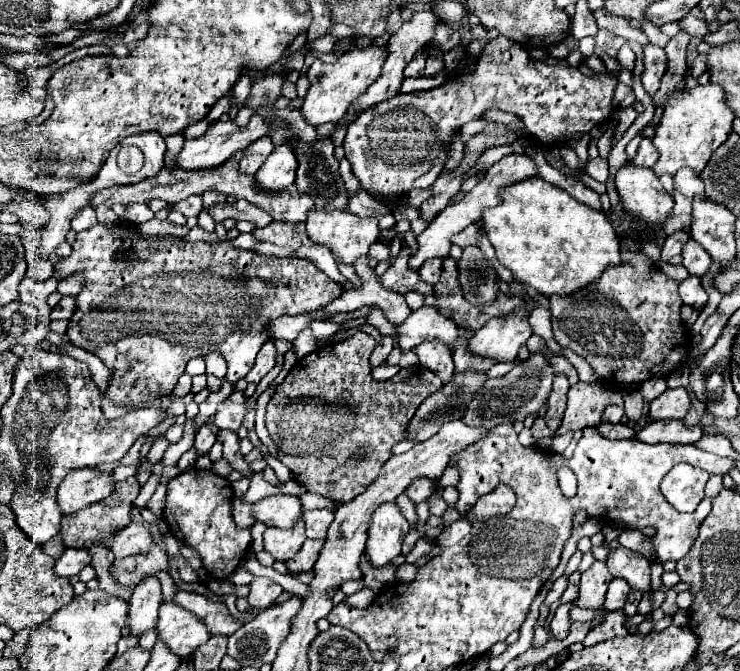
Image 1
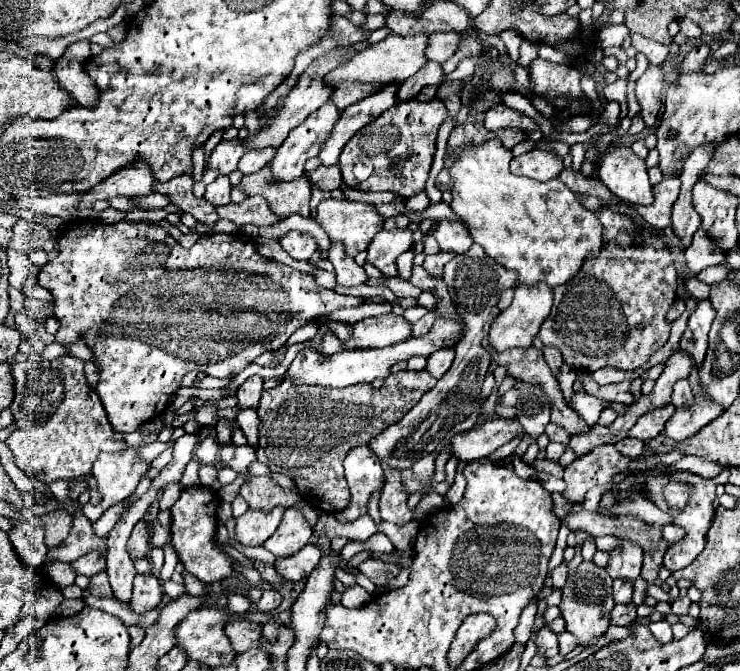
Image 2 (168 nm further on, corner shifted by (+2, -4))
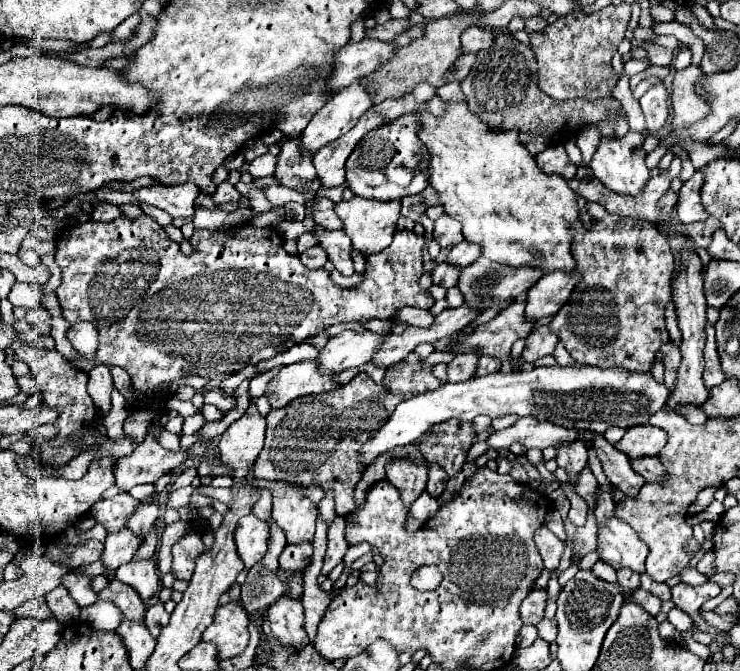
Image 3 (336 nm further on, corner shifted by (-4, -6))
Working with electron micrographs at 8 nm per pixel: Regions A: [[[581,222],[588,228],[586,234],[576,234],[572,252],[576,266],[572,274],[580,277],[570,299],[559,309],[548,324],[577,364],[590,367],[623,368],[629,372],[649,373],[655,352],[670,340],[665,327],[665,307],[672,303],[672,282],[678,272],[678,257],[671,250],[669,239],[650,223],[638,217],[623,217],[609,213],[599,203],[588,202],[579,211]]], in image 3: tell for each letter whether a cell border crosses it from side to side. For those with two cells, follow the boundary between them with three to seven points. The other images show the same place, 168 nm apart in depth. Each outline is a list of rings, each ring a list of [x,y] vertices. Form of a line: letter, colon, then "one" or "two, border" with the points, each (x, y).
A: one

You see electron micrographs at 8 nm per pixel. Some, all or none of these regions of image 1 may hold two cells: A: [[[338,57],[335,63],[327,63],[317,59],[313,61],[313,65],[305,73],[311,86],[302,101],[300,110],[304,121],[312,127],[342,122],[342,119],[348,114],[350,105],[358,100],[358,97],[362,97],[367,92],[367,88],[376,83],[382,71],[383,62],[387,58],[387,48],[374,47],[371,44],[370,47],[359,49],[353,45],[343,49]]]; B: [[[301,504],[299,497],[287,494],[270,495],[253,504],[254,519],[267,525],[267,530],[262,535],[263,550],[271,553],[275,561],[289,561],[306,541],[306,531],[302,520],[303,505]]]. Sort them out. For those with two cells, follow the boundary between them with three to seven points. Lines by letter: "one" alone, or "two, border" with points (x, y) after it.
A: one
B: two, border (301, 520), (290, 528), (267, 526)

